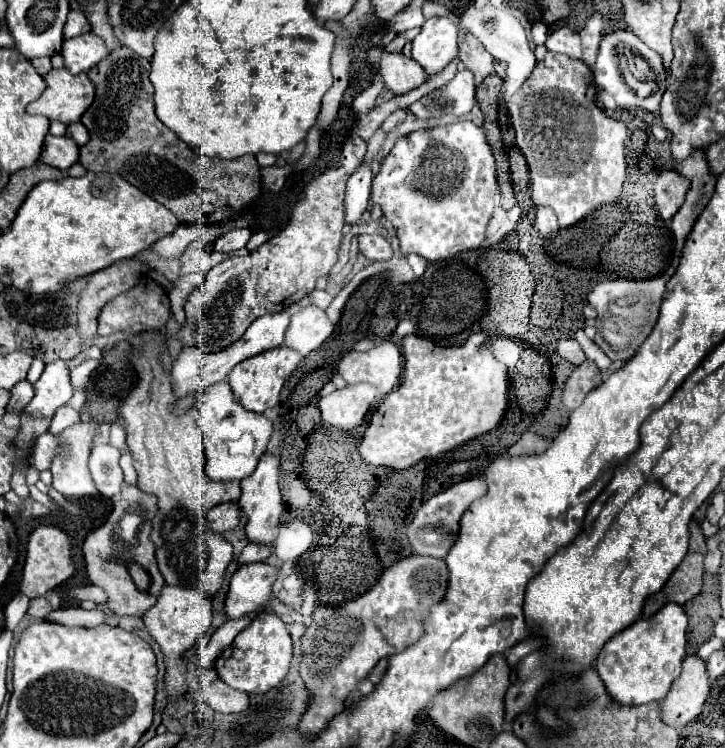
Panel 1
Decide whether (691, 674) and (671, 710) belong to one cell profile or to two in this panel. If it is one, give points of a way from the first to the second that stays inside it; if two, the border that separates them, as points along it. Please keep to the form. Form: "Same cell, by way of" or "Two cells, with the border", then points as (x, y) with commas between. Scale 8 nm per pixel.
Same cell, by way of (684, 694)

